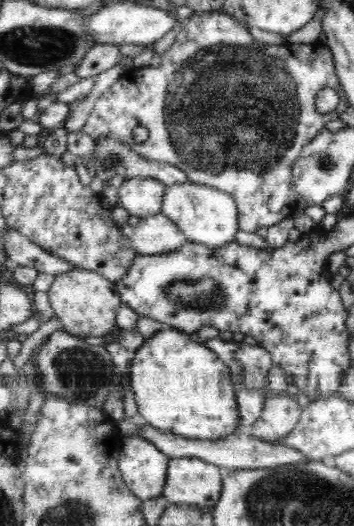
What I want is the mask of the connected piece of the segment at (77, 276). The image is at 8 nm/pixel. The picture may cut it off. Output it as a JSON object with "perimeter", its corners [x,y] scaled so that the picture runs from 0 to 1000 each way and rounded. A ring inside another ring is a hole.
{"perimeter":[[[229,510],[164,521],[133,559],[181,627],[229,644],[285,641],[314,631],[328,618],[336,582],[347,578],[322,538],[268,515]]]}

